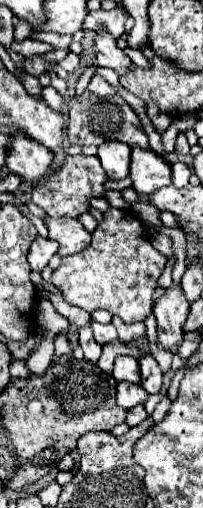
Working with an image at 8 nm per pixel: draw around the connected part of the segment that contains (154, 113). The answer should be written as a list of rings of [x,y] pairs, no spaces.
[[[154,103],[148,105],[148,115],[150,115],[150,119],[152,119],[152,125],[154,125],[158,131],[166,131],[166,129],[170,127],[170,123],[172,123],[172,117],[158,113],[158,107],[156,107]]]

